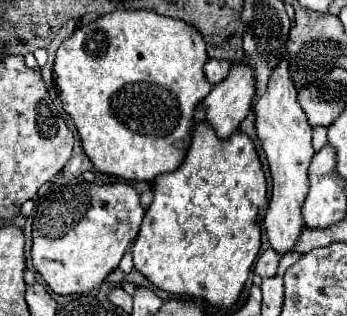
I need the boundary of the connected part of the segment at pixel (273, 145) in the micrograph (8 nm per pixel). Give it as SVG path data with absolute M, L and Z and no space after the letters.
M282 60L282 66L274 70L270 78L270 86L266 94L258 100L254 112L256 112L256 130L260 146L266 154L268 168L272 174L272 198L264 216L264 226L268 232L268 240L272 248L278 254L286 254L292 250L292 246L298 240L298 234L302 230L302 202L306 198L306 172L310 166L310 160L314 156L312 148L312 128L306 120L304 110L300 108L296 100L298 92L294 88L294 82L288 74L288 60Z

